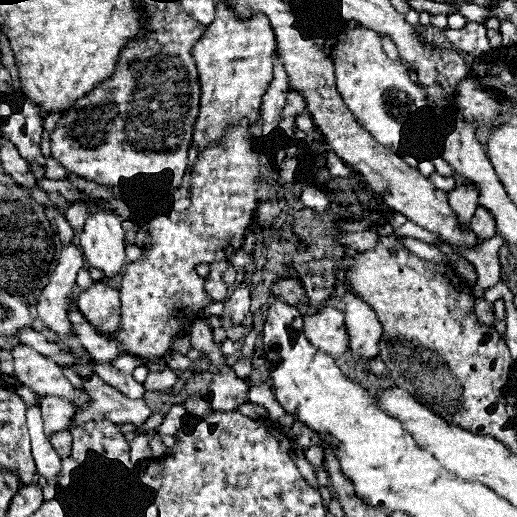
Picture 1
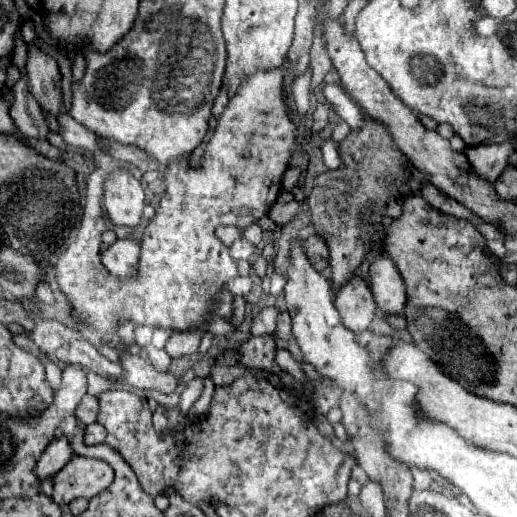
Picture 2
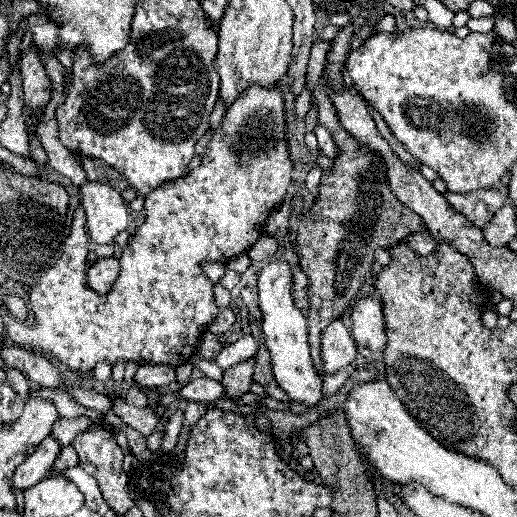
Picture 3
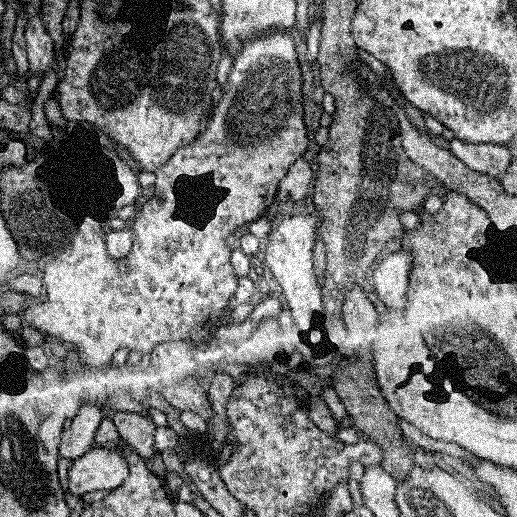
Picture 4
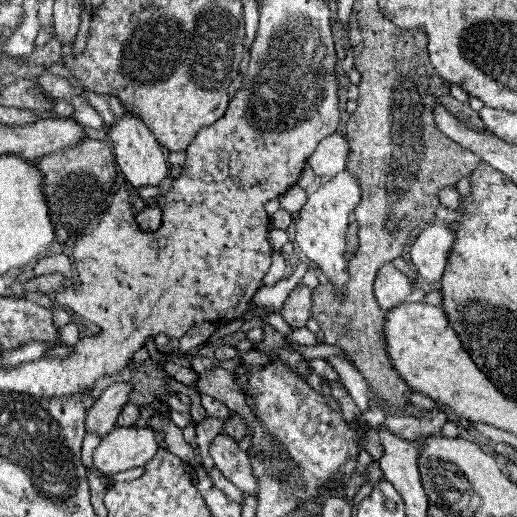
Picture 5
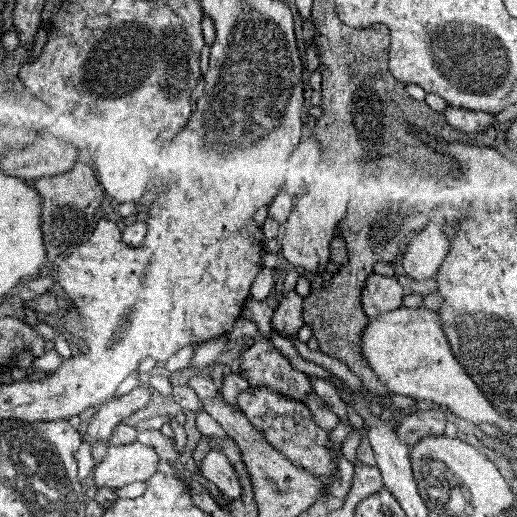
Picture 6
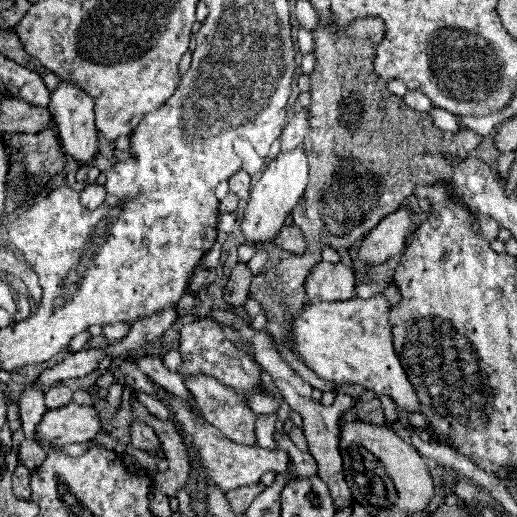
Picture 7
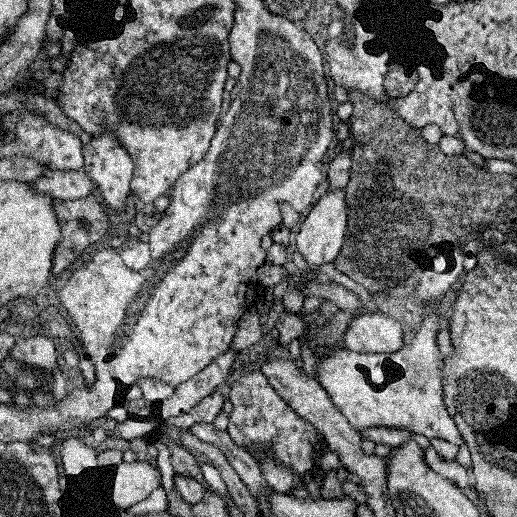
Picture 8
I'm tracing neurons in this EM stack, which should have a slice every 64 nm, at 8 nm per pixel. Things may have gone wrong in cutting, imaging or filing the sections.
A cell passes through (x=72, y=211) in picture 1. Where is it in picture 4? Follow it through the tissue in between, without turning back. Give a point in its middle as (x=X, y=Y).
(x=176, y=284)

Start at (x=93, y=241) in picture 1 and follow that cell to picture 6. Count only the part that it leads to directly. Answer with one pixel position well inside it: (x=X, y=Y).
(x=121, y=172)

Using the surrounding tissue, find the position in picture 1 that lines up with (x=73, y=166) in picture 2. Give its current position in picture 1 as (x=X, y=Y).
(x=51, y=203)

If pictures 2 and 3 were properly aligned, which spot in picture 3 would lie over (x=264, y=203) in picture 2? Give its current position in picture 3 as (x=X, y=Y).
(x=246, y=237)

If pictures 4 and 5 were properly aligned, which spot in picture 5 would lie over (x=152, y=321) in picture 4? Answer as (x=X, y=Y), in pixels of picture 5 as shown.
(x=183, y=299)

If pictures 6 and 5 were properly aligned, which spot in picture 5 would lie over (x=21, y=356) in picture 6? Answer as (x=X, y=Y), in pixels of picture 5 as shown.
(x=31, y=333)

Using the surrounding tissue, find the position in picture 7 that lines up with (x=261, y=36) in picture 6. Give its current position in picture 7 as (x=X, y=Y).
(x=253, y=20)

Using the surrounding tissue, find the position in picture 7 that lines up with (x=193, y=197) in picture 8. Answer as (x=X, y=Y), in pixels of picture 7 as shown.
(x=155, y=138)

